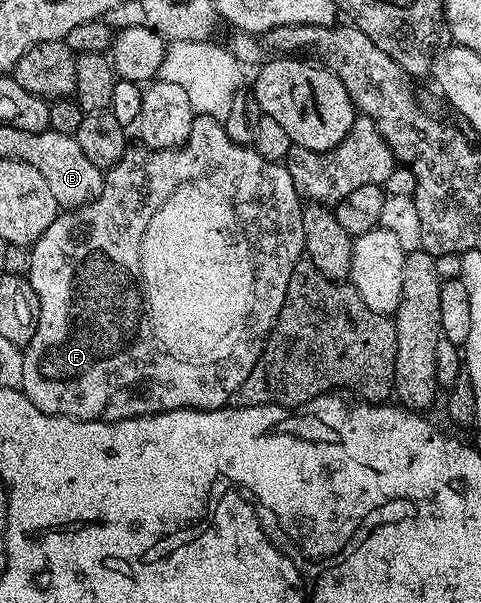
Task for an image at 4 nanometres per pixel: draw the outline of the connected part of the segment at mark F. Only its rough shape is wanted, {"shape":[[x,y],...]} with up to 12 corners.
{"shape":[[196,115],[30,248],[22,394],[214,411],[304,258],[286,166]]}

